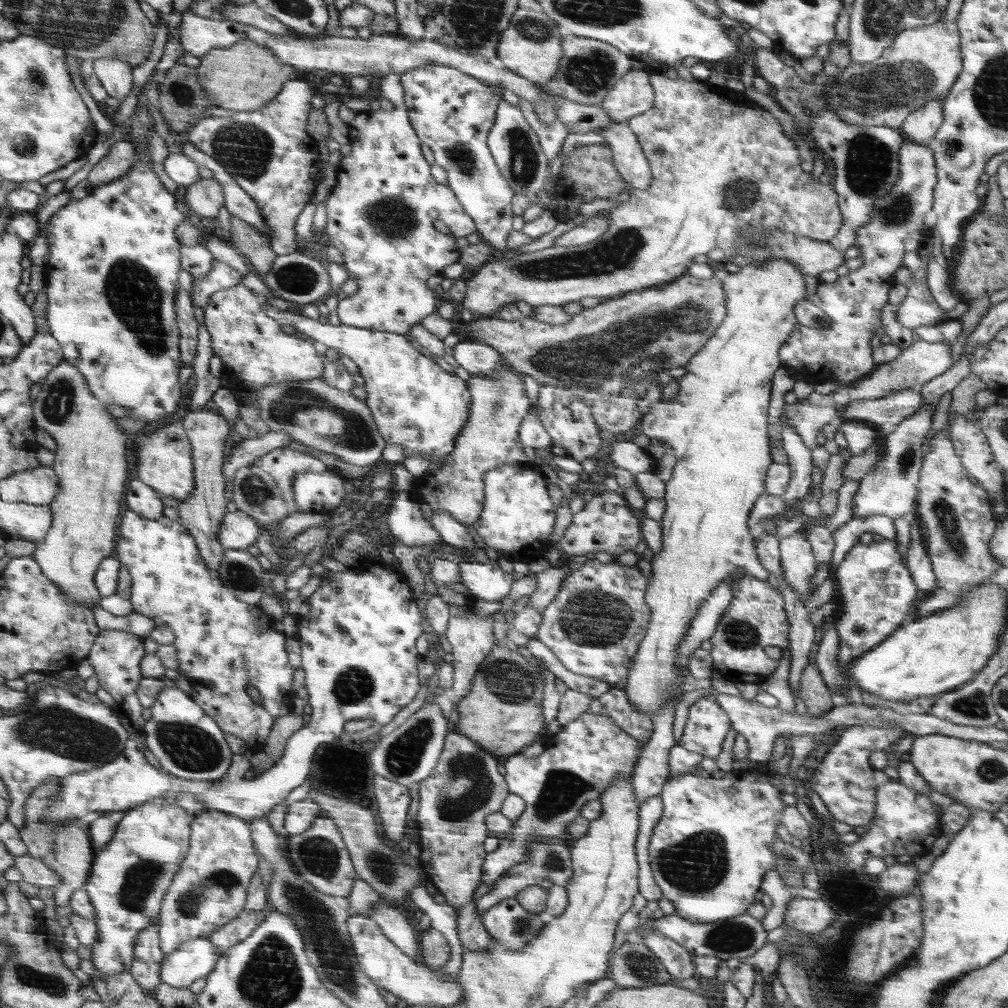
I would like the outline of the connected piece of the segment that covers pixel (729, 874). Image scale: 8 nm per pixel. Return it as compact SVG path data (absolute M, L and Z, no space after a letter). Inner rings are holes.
M760 766L751 771L730 771L722 778L708 779L702 776L696 776L694 773L685 774L686 776L676 776L669 778L664 784L660 799L663 801L663 813L658 824L655 826L653 835L649 842L649 864L653 873L656 884L662 891L663 898L672 901L675 906L676 914L692 922L707 923L712 921L723 921L746 912L746 908L754 902L754 894L760 890L762 878L766 872L772 870L774 872L774 862L776 862L775 851L772 850L773 843L776 841L776 828L781 824L781 814L784 810L784 802L780 800L781 792L778 792L770 782L770 774L765 771L765 766Z

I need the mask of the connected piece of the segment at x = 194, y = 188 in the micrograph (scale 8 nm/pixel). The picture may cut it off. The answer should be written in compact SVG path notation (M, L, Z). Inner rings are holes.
M201 178L186 187L183 202L187 202L191 212L199 216L216 217L225 203L223 186L213 178Z

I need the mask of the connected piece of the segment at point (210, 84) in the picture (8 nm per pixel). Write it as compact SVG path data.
M240 42L222 49L212 49L200 58L198 79L212 104L238 112L258 110L278 96L288 80L298 78L298 69L281 61L266 46Z

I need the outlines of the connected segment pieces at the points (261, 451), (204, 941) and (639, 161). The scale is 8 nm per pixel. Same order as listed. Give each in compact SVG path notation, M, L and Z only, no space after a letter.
M283 430L278 432L269 431L266 435L260 435L259 437L252 435L250 438L240 441L237 446L234 445L231 448L230 455L227 460L223 462L222 470L225 482L233 480L237 471L242 467L254 464L255 460L258 460L258 458L265 454L268 454L271 450L288 446L291 441L296 440L291 440L288 434L286 434Z
M208 937L183 942L178 950L164 955L161 982L173 987L189 987L198 978L207 977L219 957L219 950Z
M626 122L612 123L598 129L597 133L609 144L615 166L630 188L648 188L653 179L650 162L631 127Z

